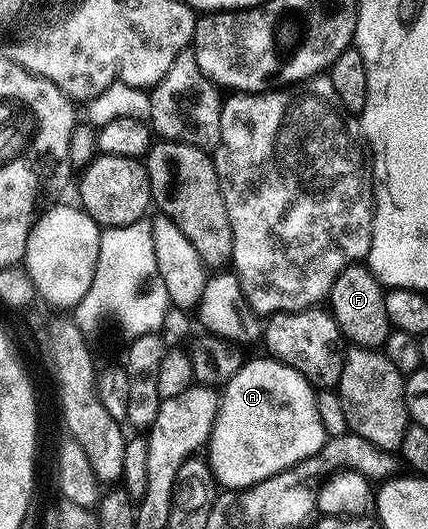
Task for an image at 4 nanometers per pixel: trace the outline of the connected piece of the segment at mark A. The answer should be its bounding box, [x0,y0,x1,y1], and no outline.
[207,358,329,491]

